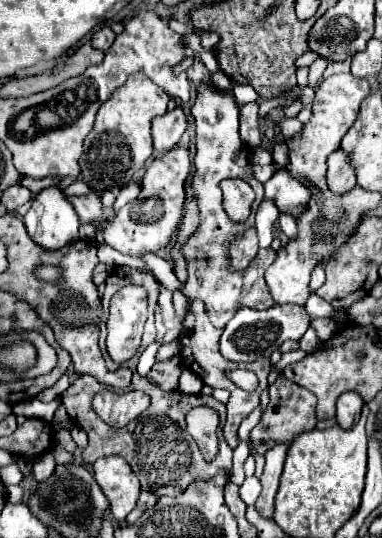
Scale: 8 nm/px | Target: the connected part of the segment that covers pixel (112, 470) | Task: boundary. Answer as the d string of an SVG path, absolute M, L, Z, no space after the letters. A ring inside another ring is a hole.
M106 456L94 462L94 478L110 502L112 516L120 522L136 506L140 482L130 464L120 456Z

